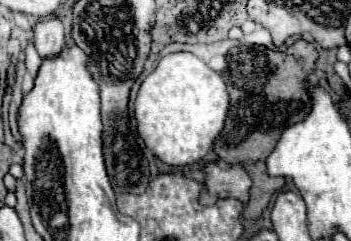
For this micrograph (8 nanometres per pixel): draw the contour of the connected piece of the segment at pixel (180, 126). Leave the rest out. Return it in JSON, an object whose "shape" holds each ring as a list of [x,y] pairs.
{"shape":[[[171,42],[170,53],[161,58],[157,68],[143,80],[137,92],[137,134],[165,164],[185,166],[201,160],[223,130],[229,110],[229,94],[222,77],[227,67],[227,54],[219,50],[217,43]]]}

